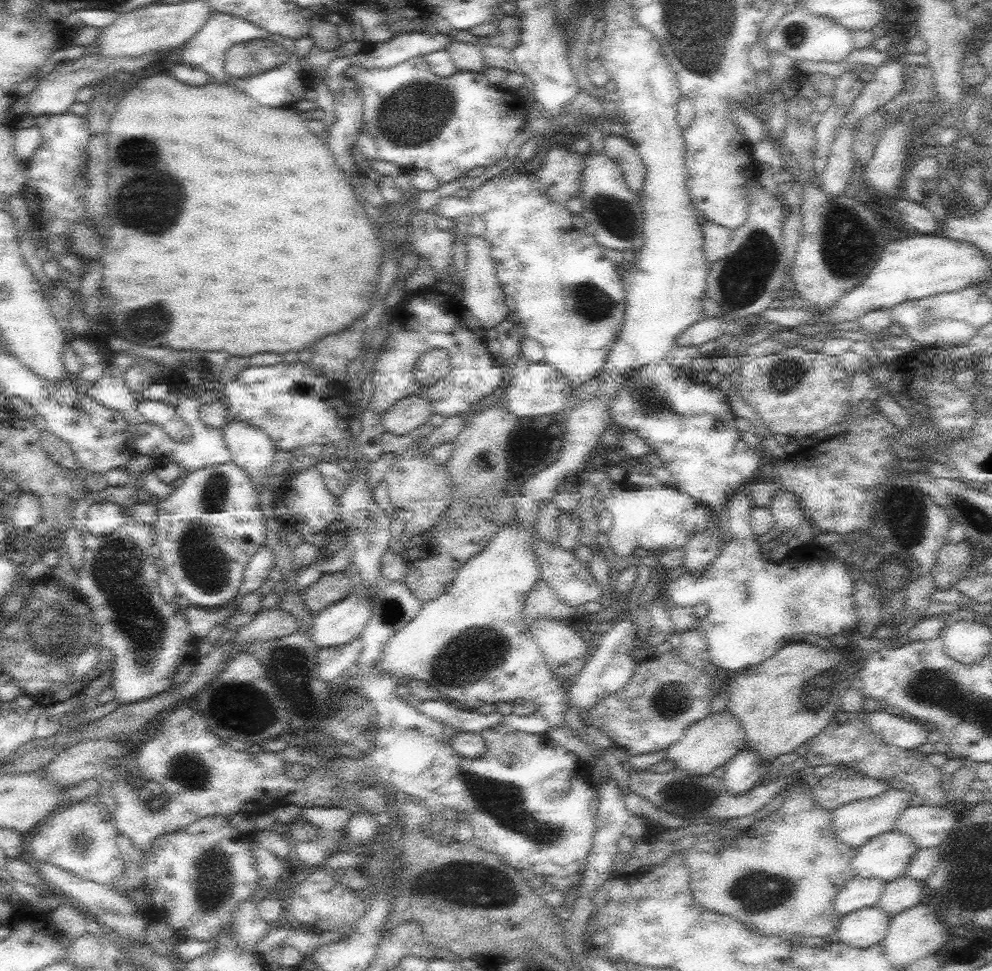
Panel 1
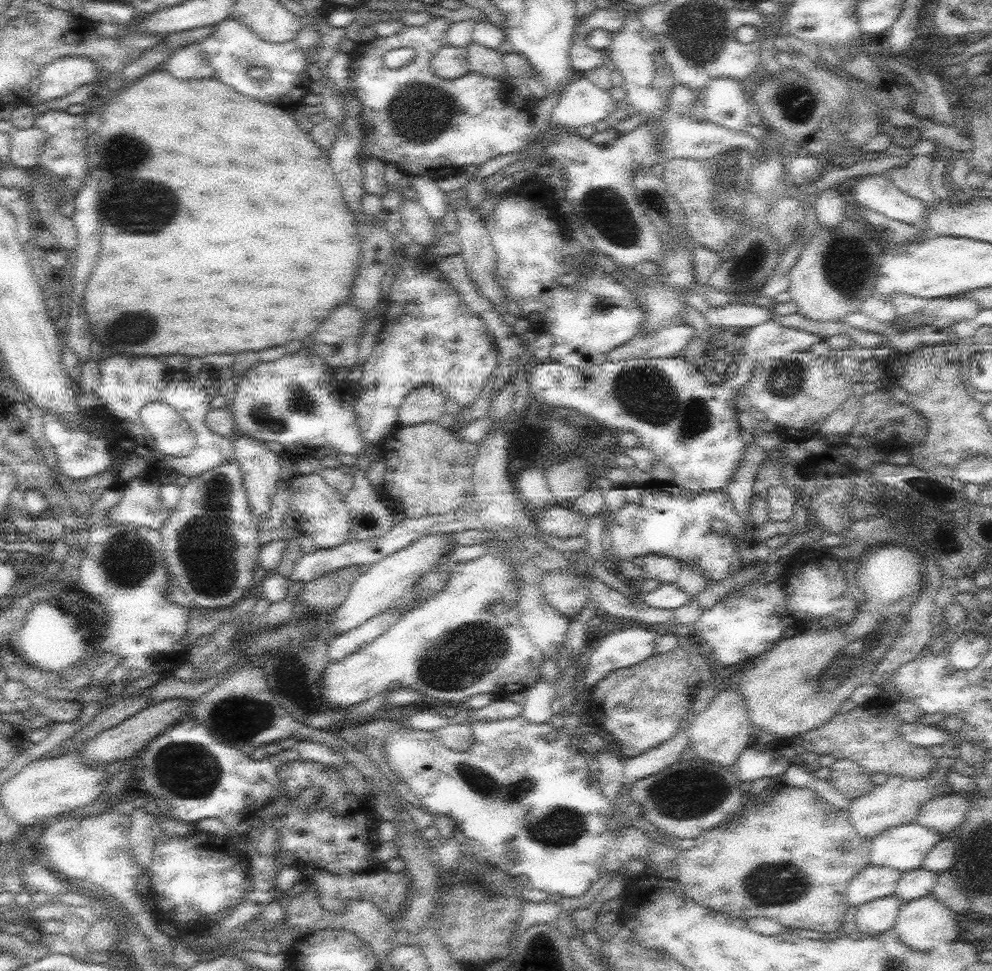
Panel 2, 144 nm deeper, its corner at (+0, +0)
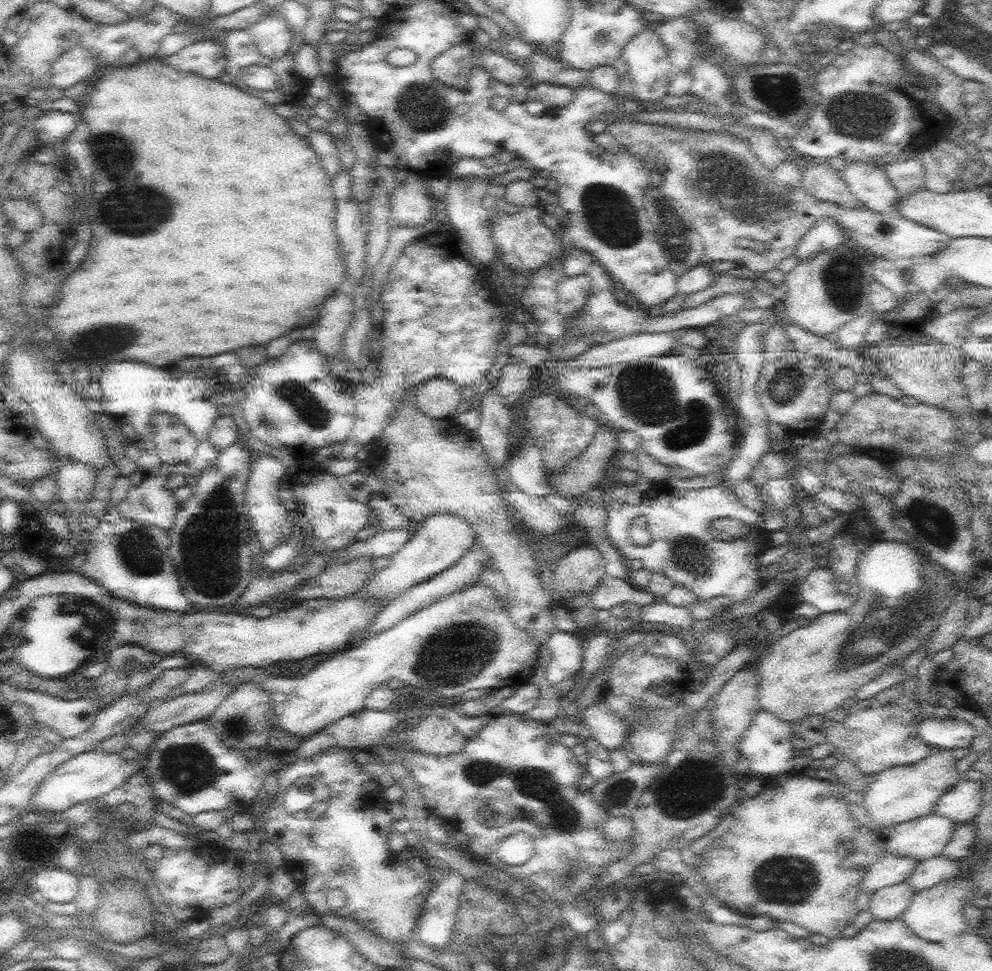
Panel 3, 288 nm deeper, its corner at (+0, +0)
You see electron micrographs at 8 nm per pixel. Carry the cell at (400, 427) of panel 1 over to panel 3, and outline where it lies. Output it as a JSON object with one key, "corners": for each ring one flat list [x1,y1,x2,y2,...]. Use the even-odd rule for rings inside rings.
{"corners":[[427,380,413,390,413,406,419,414,433,420,447,420,457,414,457,404,461,404,461,388,449,380]]}

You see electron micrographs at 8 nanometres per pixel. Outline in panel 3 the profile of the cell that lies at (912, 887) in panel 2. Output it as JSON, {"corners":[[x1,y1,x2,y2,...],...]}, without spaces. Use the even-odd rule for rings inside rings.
{"corners":[[933,856,929,860,919,862,911,876,907,878,907,884,913,888,913,892,921,892,927,888,933,888,941,882,955,880,959,874,959,862,957,860,945,860,941,856]]}

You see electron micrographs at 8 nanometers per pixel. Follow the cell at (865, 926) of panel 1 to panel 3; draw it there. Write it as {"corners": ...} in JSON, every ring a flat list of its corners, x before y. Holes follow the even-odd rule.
{"corners":[[901,882,895,886,885,886,871,896,871,900,867,904,867,912,871,914,873,920,881,920,881,922,895,920,905,912,913,894,915,892,907,882]]}

